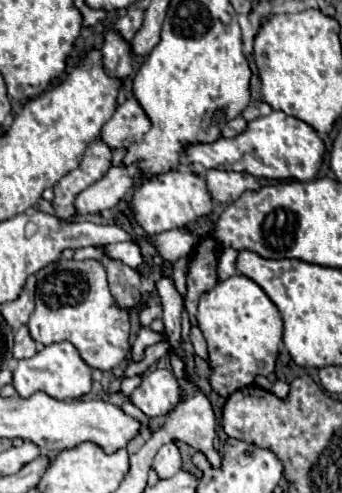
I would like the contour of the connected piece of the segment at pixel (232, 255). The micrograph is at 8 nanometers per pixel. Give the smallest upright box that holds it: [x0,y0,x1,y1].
[218,249,238,281]

